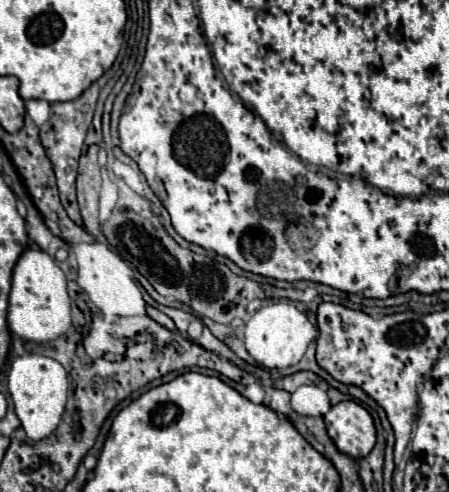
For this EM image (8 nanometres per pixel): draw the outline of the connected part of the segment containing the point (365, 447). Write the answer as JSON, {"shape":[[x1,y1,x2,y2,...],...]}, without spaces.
{"shape":[[354,401,332,405,324,421,336,449,352,459,364,459,376,445,374,421,370,413]]}

